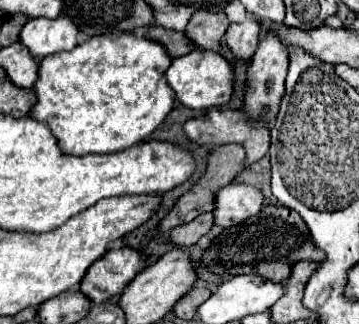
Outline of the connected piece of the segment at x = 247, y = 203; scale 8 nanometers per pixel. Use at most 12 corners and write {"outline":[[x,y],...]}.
{"outline":[[229,183],[215,193],[213,221],[231,227],[259,213],[259,189]]}

